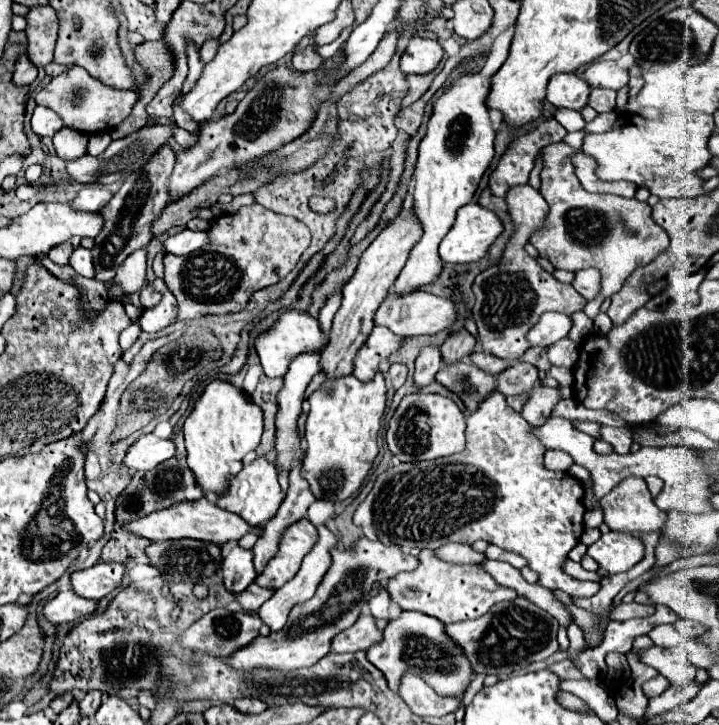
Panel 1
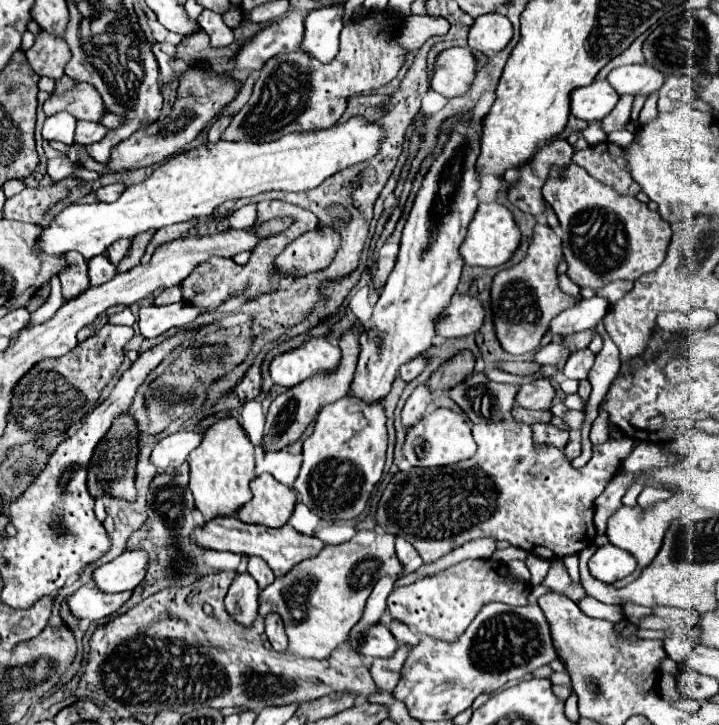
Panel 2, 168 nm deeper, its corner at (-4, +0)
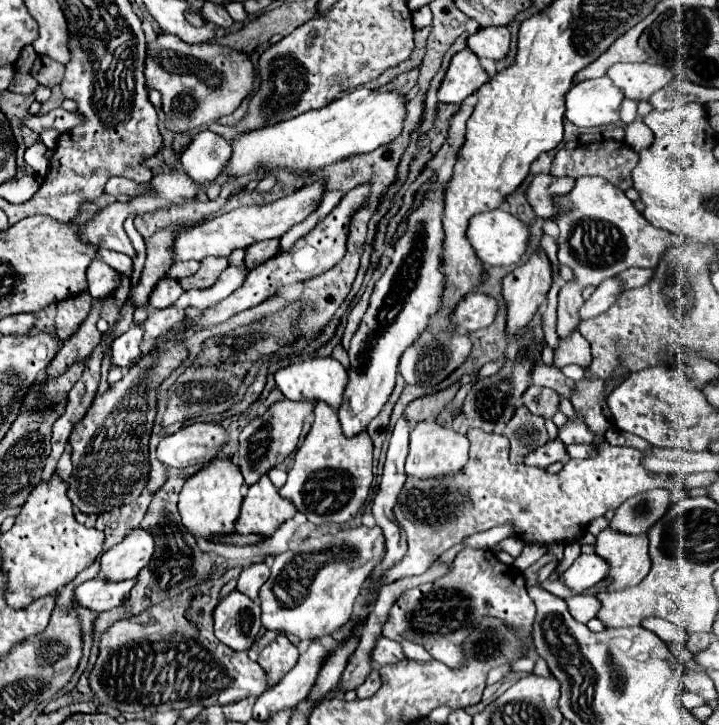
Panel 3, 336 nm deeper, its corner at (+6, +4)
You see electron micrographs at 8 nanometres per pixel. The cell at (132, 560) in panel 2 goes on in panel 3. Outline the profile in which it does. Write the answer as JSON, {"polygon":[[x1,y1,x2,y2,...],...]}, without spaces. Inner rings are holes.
{"polygon":[[138,528,132,530,120,544,110,548,100,558,100,578,106,582,120,582,136,578,154,554,152,534]]}

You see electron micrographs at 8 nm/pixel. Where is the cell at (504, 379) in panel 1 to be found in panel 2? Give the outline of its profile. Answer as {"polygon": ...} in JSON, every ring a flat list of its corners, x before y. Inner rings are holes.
{"polygon":[[534,380,524,384,516,396,516,402,528,410,550,410,552,400,556,396,556,388,550,380]]}

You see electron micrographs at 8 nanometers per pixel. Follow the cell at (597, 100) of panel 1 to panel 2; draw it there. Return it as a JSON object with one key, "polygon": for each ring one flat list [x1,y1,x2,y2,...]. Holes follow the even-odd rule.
{"polygon":[[622,96,620,102,618,102,618,106,614,108,614,112,602,120,602,130,604,130,606,134,610,134,610,132,614,132,614,130,622,130,622,128,630,122,632,102,634,102,632,96]]}

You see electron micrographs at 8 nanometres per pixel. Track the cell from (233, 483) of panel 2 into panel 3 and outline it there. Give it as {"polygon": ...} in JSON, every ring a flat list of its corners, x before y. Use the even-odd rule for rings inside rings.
{"polygon":[[220,452,216,458,208,460,196,474,186,478,182,490,180,490,180,502,178,510,182,516,182,524,196,536,196,538,210,538,214,534,230,534,234,532,234,522,240,514,240,504,242,504,242,472,240,466,224,456]]}

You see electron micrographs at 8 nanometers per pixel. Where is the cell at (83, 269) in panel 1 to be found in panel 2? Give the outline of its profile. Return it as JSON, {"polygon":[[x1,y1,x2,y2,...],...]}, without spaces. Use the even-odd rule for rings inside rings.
{"polygon":[[96,256,88,260,88,272,92,286,102,286,104,282,110,282,116,276,116,268,106,256]]}

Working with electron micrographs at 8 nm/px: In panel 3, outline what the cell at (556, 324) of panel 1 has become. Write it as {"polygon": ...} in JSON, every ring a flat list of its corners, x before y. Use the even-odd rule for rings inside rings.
{"polygon":[[616,278,604,280,604,282,592,292,592,296,590,296,588,300,584,300,582,308,578,310,580,318,582,318,582,320,588,320,588,318,594,318,594,316,602,314,606,308,610,308,610,306,616,302,616,298,618,298,620,292,622,292,622,288,618,286,618,280,616,280]]}

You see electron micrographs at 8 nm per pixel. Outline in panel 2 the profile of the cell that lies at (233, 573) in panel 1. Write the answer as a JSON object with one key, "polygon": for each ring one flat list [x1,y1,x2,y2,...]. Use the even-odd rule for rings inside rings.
{"polygon":[[238,574,224,598,226,612,244,628,252,628,258,618,258,584,250,574]]}

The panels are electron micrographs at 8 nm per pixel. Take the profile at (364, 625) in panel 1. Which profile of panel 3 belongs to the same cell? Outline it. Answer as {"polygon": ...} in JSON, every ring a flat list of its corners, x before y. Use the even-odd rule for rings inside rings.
{"polygon":[[380,636,376,640,376,646,372,648,372,662,374,666,384,666,384,664,390,664,390,662,398,662,402,660,404,652,400,648,400,644,396,640,390,640,386,636]]}

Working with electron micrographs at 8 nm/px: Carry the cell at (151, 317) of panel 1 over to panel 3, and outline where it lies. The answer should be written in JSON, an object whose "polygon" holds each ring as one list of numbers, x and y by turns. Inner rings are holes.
{"polygon":[[132,324,130,330,112,342,112,366,128,368,140,356,144,324]]}

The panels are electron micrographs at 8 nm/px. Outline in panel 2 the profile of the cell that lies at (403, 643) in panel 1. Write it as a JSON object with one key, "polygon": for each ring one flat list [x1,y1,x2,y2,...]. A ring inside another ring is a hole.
{"polygon":[[400,644,398,652,392,656,392,658,376,658,372,662,372,678,378,686,378,690,384,690,384,692,392,692,400,680,400,670,404,666,404,660,406,660,406,654,408,654,408,646]]}

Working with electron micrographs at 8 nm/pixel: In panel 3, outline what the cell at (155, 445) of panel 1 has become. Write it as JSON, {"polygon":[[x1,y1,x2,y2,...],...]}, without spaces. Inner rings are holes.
{"polygon":[[196,422,190,426,182,426,174,434,162,436,156,456,164,466,170,468,186,468,186,466,202,466,208,462,220,446,226,444,226,432,218,424]]}

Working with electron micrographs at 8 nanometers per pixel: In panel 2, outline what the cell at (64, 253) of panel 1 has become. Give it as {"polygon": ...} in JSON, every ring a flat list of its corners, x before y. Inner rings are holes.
{"polygon":[[68,252,66,260,68,260,68,270,60,274,62,296,64,300,72,300,76,298,76,294,82,294,90,286,90,278,88,278,88,266,80,254]]}

